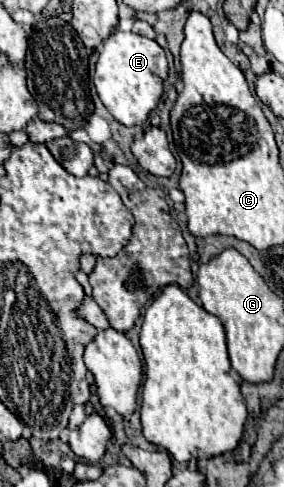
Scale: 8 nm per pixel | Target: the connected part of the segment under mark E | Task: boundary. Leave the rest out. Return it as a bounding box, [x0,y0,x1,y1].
[94,33,168,125]

